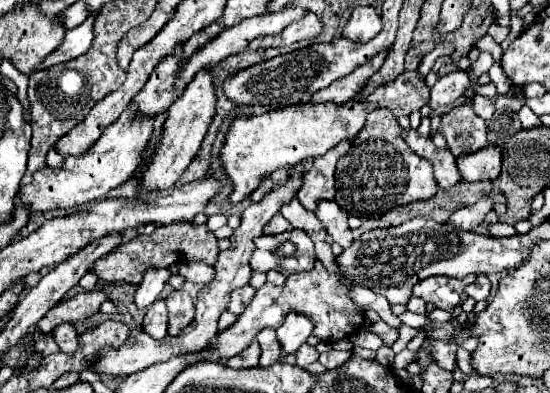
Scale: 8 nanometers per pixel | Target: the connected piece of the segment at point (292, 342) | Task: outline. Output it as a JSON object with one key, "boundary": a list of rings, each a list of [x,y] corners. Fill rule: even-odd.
{"boundary":[[[289,313],[283,325],[277,329],[277,337],[283,347],[283,355],[295,353],[307,337],[313,333],[313,323],[303,313]]]}

